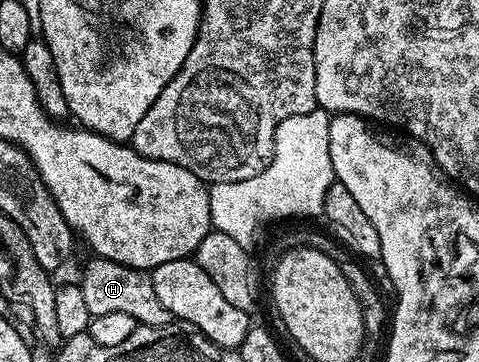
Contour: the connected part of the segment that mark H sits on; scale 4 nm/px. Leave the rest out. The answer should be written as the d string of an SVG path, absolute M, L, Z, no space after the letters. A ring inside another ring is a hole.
M95 256L89 259L84 266L84 275L78 278L78 285L82 288L86 308L90 308L93 316L106 312L126 312L126 316L134 316L134 320L141 326L166 326L173 321L171 312L154 292L151 273L118 264L114 260Z

